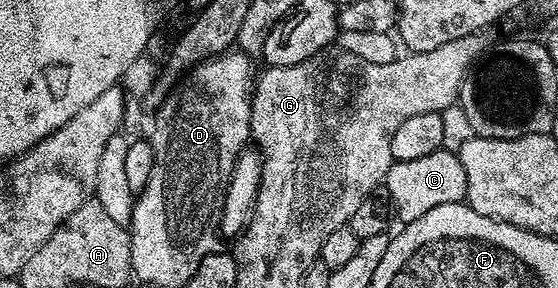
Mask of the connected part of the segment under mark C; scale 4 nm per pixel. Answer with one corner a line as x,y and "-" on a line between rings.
439,150
425,158
412,158
412,162
396,160
384,181
384,192
390,197
393,215
397,219
399,216
403,225
416,222
416,218
428,214
428,210
436,210
436,206
463,203
467,190
468,178
464,178
464,166
457,151

